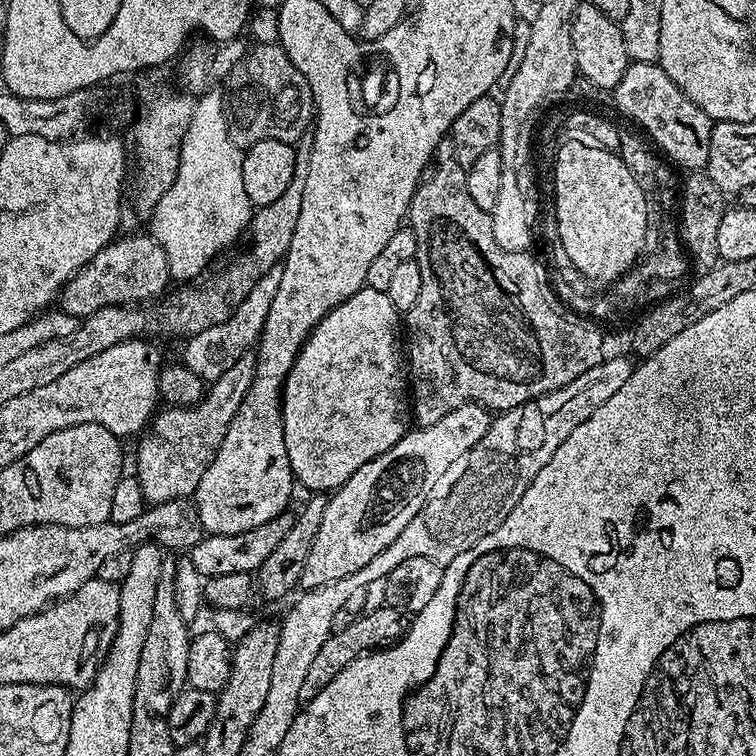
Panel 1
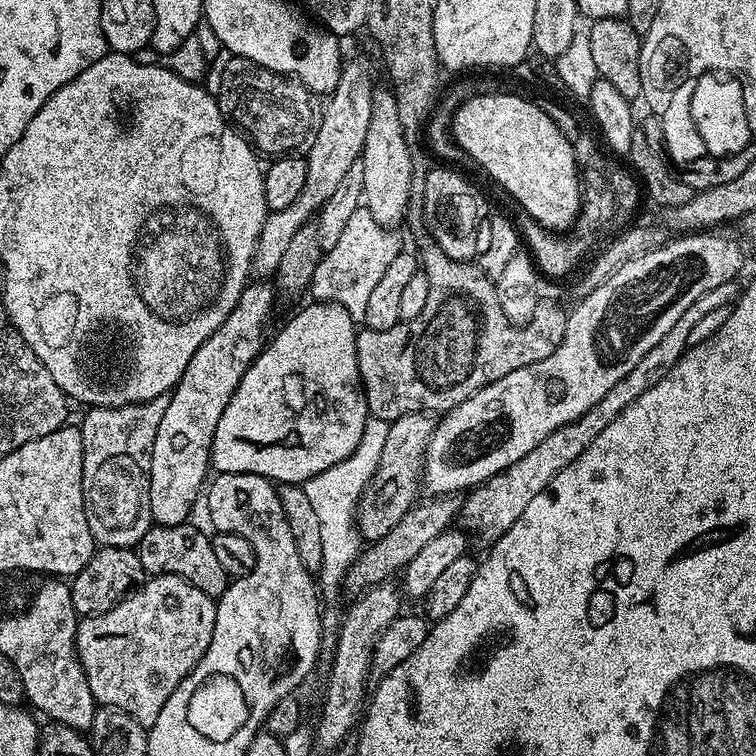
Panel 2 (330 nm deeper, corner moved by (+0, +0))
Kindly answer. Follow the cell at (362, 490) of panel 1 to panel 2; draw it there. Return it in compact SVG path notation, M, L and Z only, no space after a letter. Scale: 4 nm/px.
M704 230L699 234L684 234L679 237L681 240L669 239L661 248L656 248L652 252L644 252L641 256L635 256L633 260L622 265L613 276L606 278L606 282L598 285L593 292L587 293L583 297L585 300L576 309L571 309L566 322L566 334L562 338L558 350L554 350L554 354L550 354L550 358L542 358L542 362L534 362L530 366L510 370L510 374L506 374L506 378L498 378L498 382L490 382L490 386L478 390L470 398L466 398L466 402L462 402L457 408L451 408L450 411L443 413L439 417L438 423L433 427L432 437L426 446L422 473L423 487L427 491L429 488L429 493L432 496L447 496L471 490L483 484L485 480L489 480L494 474L506 470L506 466L518 462L518 458L530 454L530 450L534 450L534 446L538 446L538 442L542 442L542 438L546 438L546 434L554 434L554 430L558 430L558 426L566 426L570 422L582 418L582 414L586 414L586 410L590 410L590 406L597 404L617 382L622 382L622 378L626 378L626 374L630 374L630 370L634 370L634 366L638 366L640 359L648 351L654 350L654 346L658 346L658 342L662 342L662 338L670 330L670 326L674 326L674 322L678 322L678 318L682 318L682 314L686 314L686 309L698 298L702 298L702 294L706 294L706 290L714 290L718 286L722 286L722 282L730 282L739 277L740 267L744 264L744 256L746 257L745 249L739 243L736 245L730 237L715 236L715 234L716 232L712 230Z

